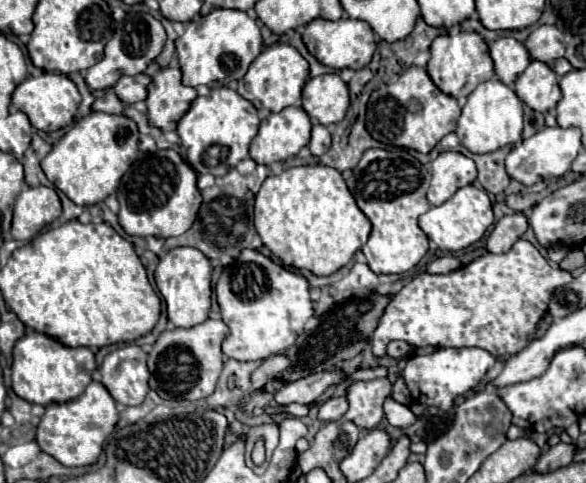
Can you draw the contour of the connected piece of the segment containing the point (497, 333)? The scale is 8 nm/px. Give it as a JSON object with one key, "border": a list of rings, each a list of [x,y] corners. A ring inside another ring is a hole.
{"border":[[[518,239],[506,253],[486,253],[446,275],[420,273],[390,299],[372,335],[372,351],[382,357],[386,345],[400,339],[410,347],[482,347],[500,359],[516,355],[546,313],[552,291],[570,281],[568,271],[550,267],[526,239]]]}

